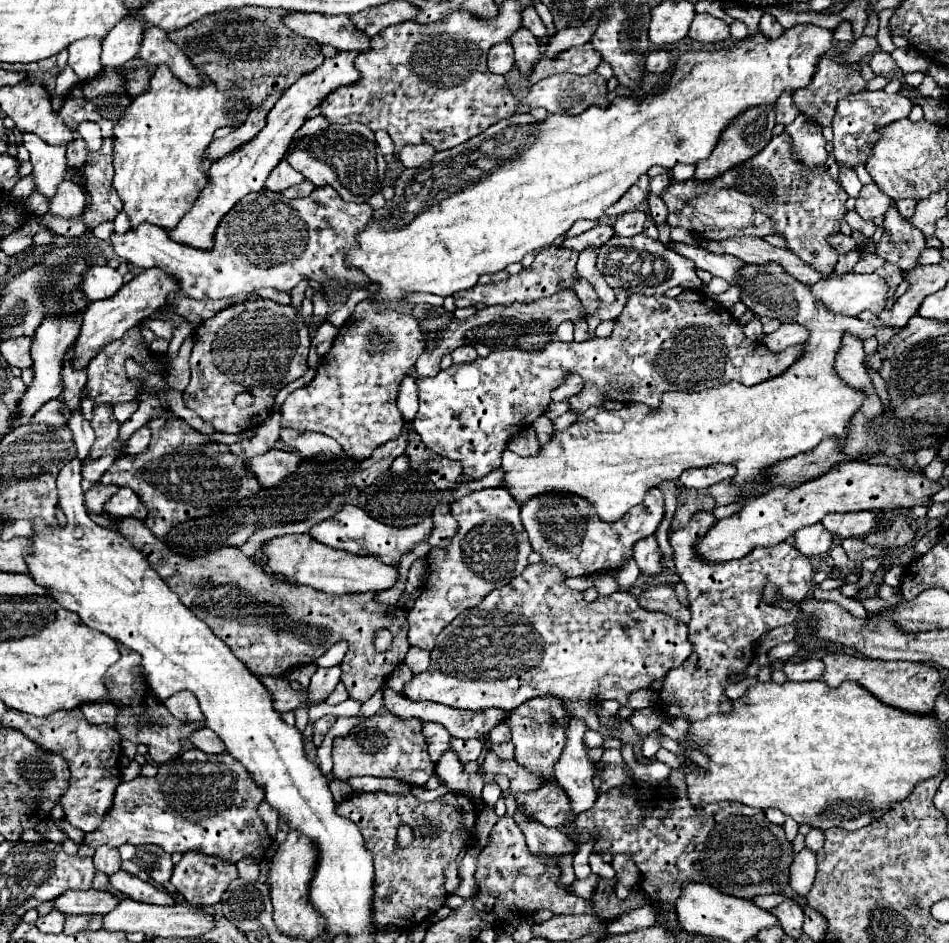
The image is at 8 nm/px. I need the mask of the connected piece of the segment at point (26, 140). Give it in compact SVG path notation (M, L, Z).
M23 134L23 146L31 154L35 192L45 196L49 202L55 198L57 186L65 180L65 146L49 146L35 134Z

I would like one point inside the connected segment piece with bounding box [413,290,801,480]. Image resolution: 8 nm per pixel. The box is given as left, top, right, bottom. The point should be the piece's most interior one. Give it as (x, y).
(468, 412)

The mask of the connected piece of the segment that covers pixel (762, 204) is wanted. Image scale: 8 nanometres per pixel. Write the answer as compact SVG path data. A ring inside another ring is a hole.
M785 134L775 136L755 158L727 170L715 178L715 182L673 182L671 188L663 192L663 200L669 208L669 226L683 226L705 240L781 234L787 238L789 248L821 270L825 278L835 268L837 252L827 238L841 230L841 220L847 210L845 190L839 182L829 178L823 166L807 168L793 162Z

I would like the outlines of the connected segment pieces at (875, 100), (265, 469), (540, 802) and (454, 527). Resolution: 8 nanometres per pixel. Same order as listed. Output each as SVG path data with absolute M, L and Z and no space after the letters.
M863 90L863 94L853 94L851 98L843 98L839 102L837 112L833 117L831 128L833 128L833 154L837 164L843 168L855 168L857 164L865 164L871 154L875 142L881 138L881 132L877 132L879 126L893 124L901 118L907 118L913 108L913 102L901 94L885 94L883 90L879 92L869 92Z
M273 448L261 456L255 456L253 460L247 460L245 468L255 474L261 486L275 486L281 478L295 472L295 466L299 462L301 458L295 456L293 452L283 452Z
M547 782L539 790L523 792L517 802L545 826L563 826L571 818L571 800L557 782Z
M439 504L433 510L433 522L435 522L435 526L429 536L429 544L433 548L447 548L459 530L459 524L451 516L449 504Z

